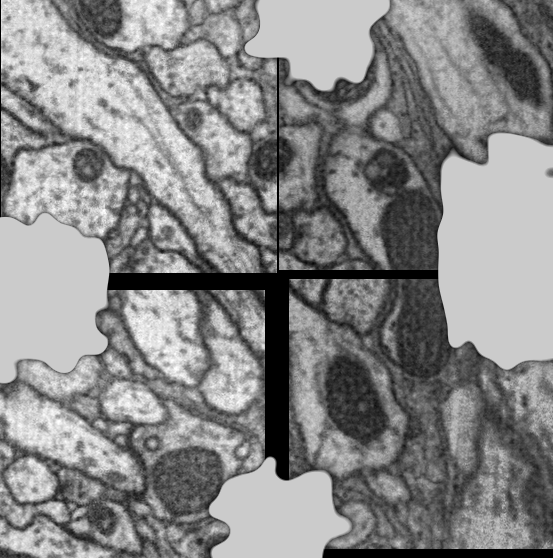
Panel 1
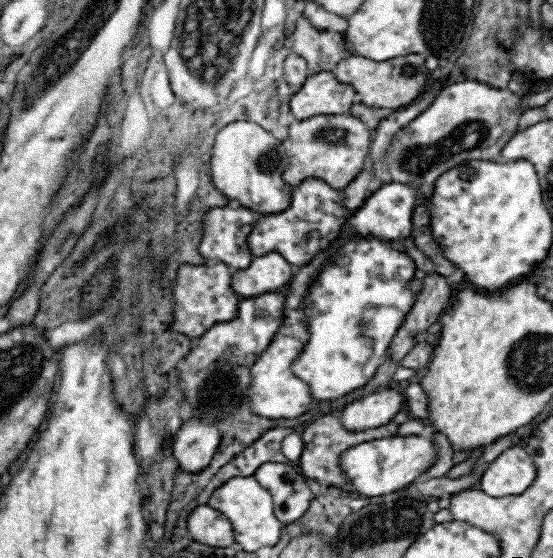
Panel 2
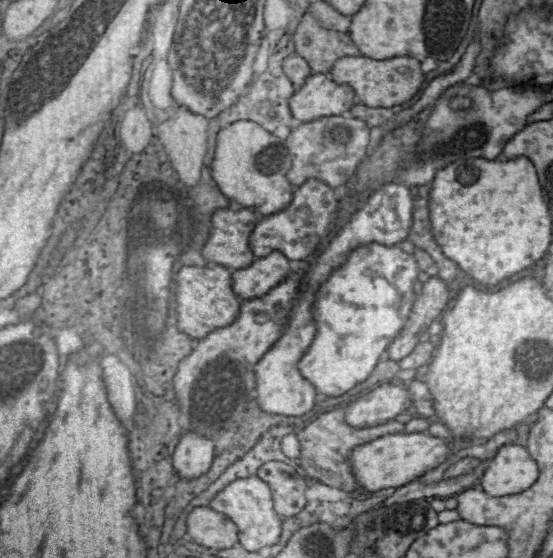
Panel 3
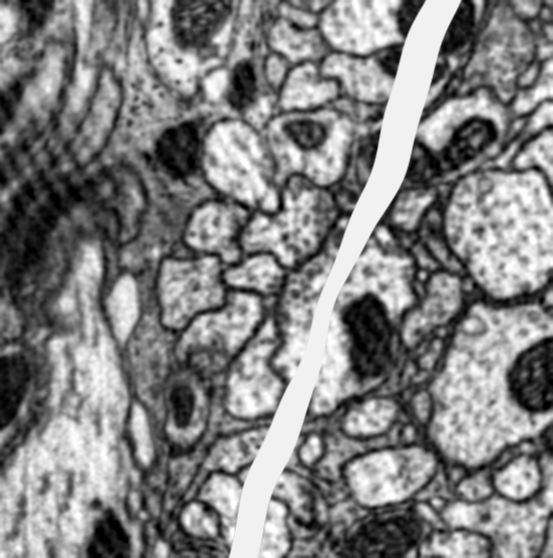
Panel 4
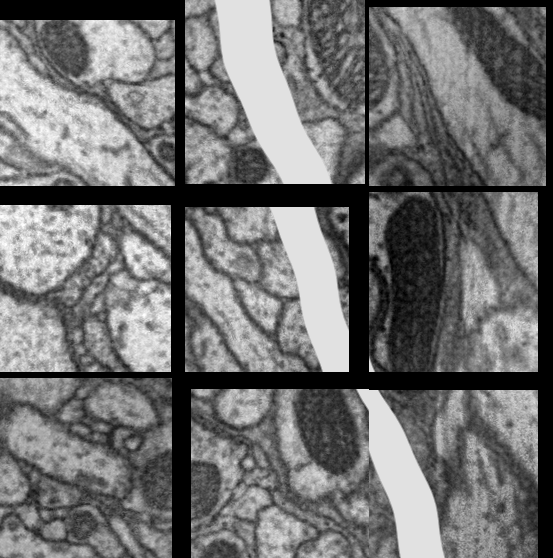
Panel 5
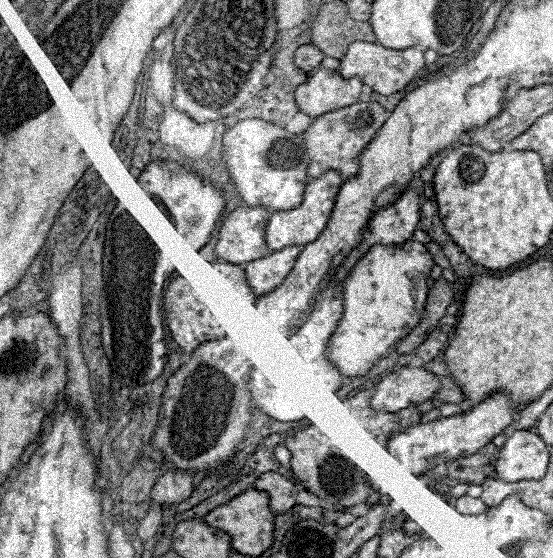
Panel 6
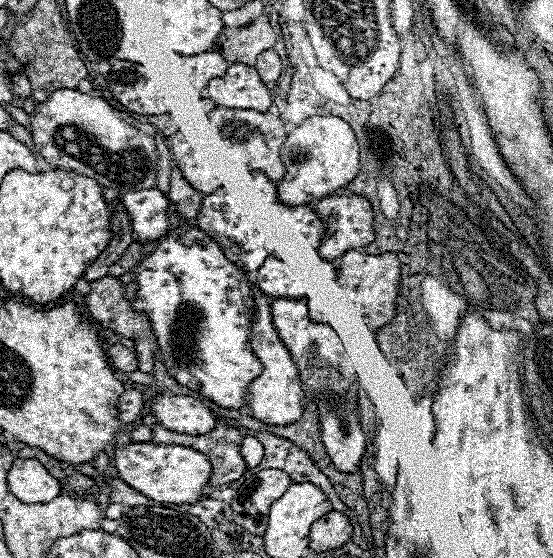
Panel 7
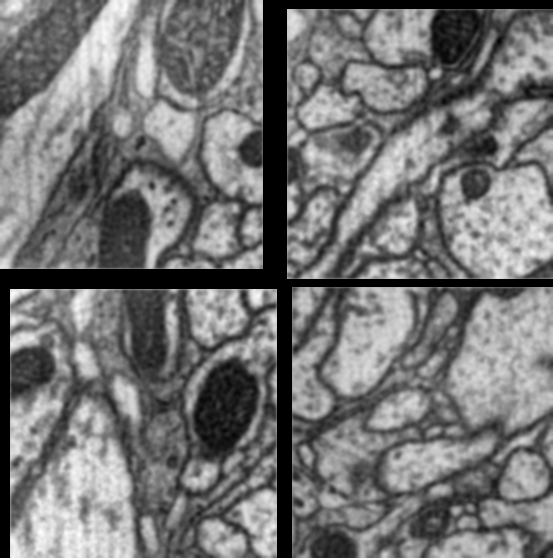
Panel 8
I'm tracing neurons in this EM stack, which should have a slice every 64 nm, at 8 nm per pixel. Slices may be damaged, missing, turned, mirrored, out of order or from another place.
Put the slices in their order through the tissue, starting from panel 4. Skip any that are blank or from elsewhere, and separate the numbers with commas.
4, 7, 2, 3, 8, 6, 5, 1

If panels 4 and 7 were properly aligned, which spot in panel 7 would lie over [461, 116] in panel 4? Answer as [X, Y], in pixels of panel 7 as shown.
[91, 119]

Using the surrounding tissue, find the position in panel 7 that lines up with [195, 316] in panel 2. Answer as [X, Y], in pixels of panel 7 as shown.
[371, 308]

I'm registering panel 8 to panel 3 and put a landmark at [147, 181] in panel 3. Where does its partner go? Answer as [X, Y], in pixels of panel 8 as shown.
[133, 170]

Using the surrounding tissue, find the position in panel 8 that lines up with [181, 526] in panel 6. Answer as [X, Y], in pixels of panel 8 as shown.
[205, 523]

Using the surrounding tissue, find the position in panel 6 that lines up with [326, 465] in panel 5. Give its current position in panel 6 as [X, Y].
[199, 454]

